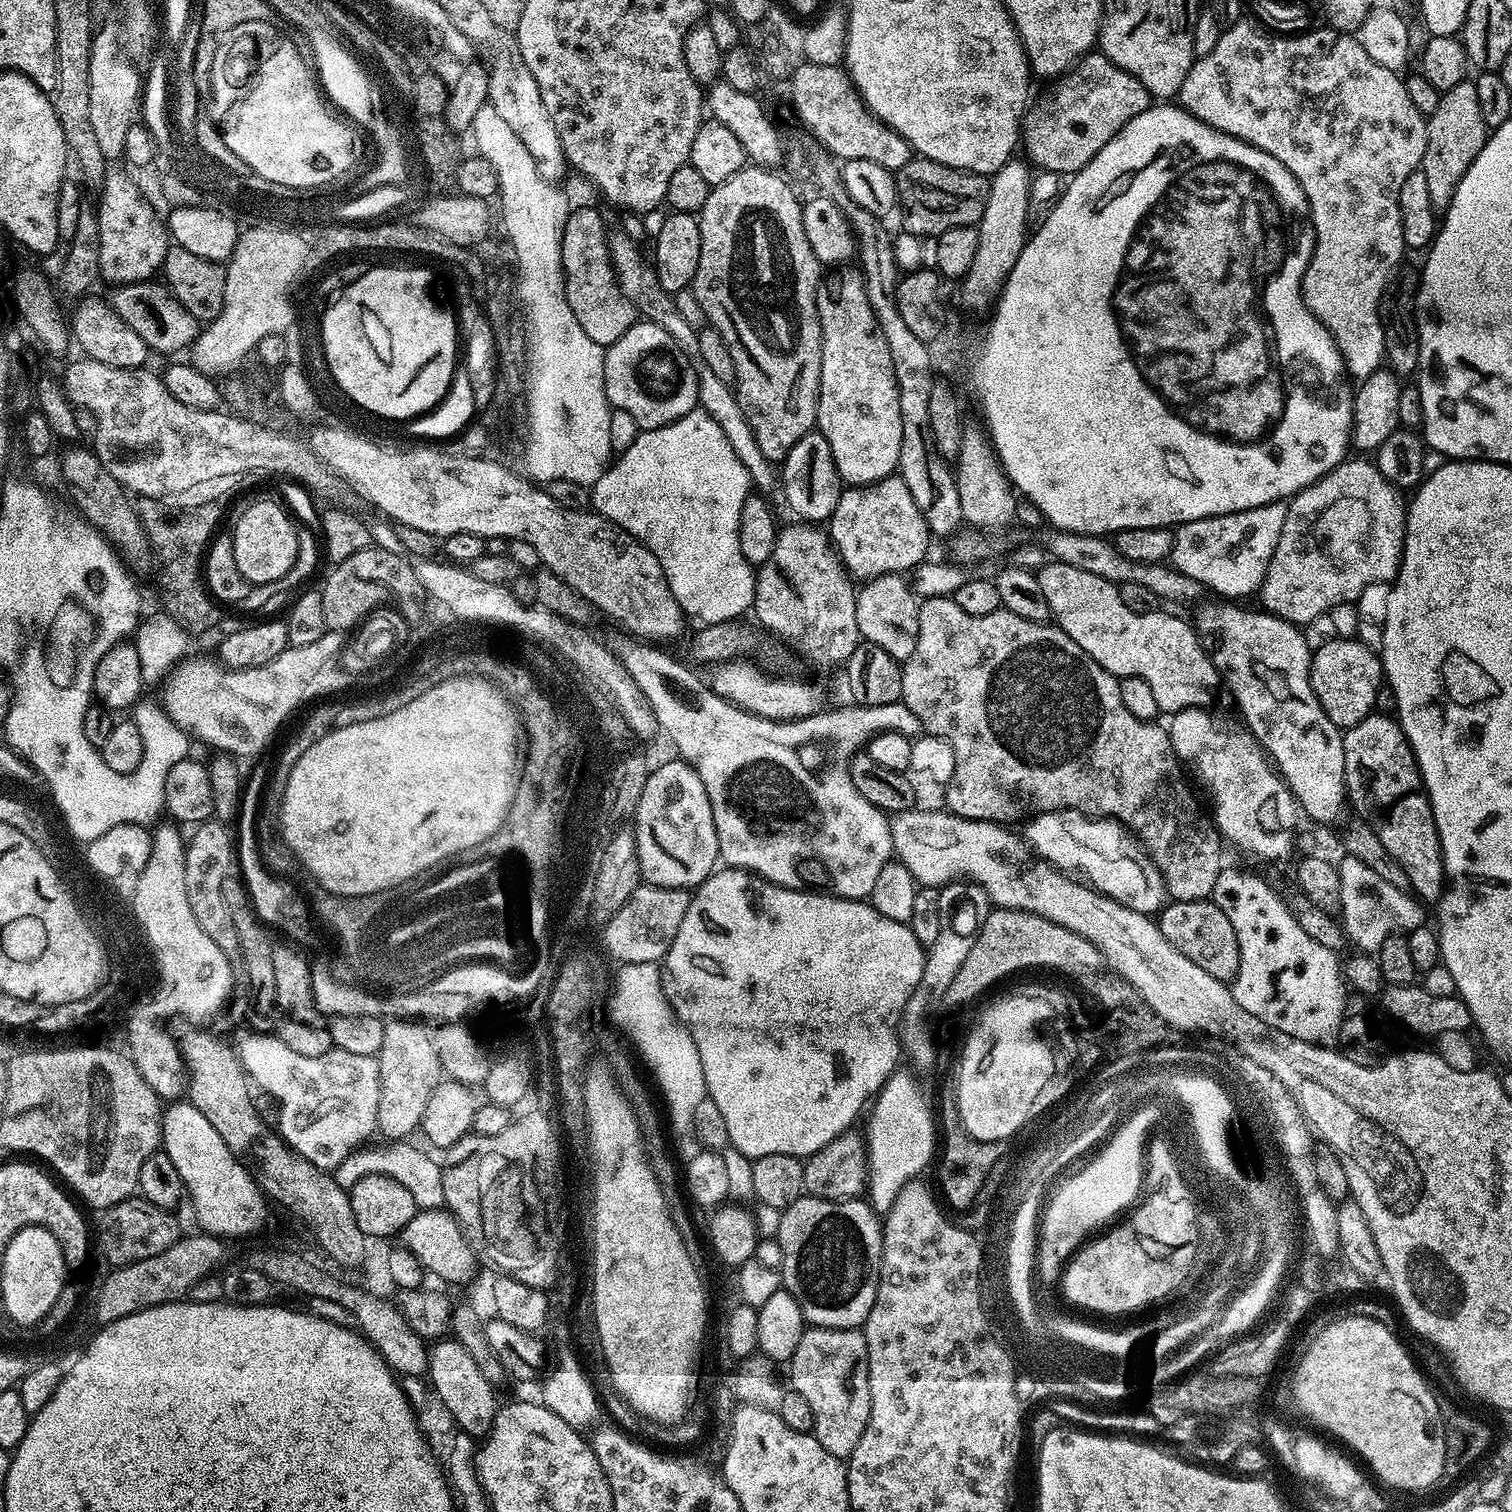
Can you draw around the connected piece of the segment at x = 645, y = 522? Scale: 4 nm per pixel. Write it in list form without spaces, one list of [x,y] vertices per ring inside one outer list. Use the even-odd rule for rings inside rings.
[[[693,410],[687,412],[682,419],[676,420],[672,424],[641,431],[639,438],[634,442],[634,446],[630,446],[630,450],[619,453],[609,463],[608,469],[602,474],[602,478],[598,478],[598,482],[591,485],[590,504],[610,523],[626,530],[636,540],[641,540],[652,551],[654,558],[658,558],[658,562],[666,574],[666,582],[670,586],[678,606],[684,611],[685,617],[692,619],[693,616],[694,619],[701,620],[699,622],[701,625],[711,626],[735,621],[747,608],[749,611],[753,607],[756,599],[757,573],[754,571],[753,565],[748,564],[746,558],[742,558],[742,546],[738,546],[738,526],[742,514],[742,502],[746,502],[752,487],[753,482],[748,477],[746,466],[742,466],[742,462],[738,462],[738,454],[734,454],[734,446],[730,446],[730,442],[726,442],[726,434],[722,434],[722,426],[718,426],[718,422],[714,422],[714,418],[710,418],[710,414],[706,414],[703,410]]]

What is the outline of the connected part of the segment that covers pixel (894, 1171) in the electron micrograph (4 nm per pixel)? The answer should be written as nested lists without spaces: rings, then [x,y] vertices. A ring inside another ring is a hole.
[[[899,1078],[887,1080],[887,1082],[884,1084],[884,1087],[880,1089],[878,1095],[875,1097],[874,1103],[871,1105],[871,1108],[872,1117],[870,1117],[868,1120],[868,1132],[866,1131],[866,1143],[868,1145],[868,1186],[866,1189],[866,1196],[872,1205],[873,1212],[877,1214],[883,1214],[890,1210],[890,1206],[894,1202],[894,1198],[898,1196],[898,1190],[900,1190],[902,1186],[908,1184],[909,1180],[917,1179],[917,1177],[921,1175],[920,1171],[922,1171],[923,1168],[931,1162],[931,1160],[933,1163],[934,1154],[932,1158],[932,1151],[934,1151],[935,1153],[938,1148],[938,1128],[937,1125],[934,1123],[933,1109],[932,1112],[930,1109],[928,1109],[928,1104],[926,1101],[924,1101],[923,1094],[920,1093],[919,1088],[912,1080],[899,1080]]]

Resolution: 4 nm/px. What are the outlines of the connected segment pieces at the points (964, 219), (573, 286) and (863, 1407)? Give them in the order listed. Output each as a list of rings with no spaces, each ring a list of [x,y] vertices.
[[[913,158],[894,173],[896,203],[903,231],[921,238],[935,238],[958,226],[979,225],[986,214],[986,198],[990,198],[989,177],[961,168],[951,168],[933,160]]]
[[[592,208],[569,211],[562,234],[562,266],[564,267],[564,293],[578,326],[586,330],[586,338],[607,346],[618,342],[632,324],[637,323],[635,306],[620,292],[612,261],[608,259],[608,241],[596,236],[596,212]]]
[[[809,1327],[798,1342],[798,1350],[794,1350],[790,1367],[791,1387],[814,1410],[812,1432],[818,1443],[835,1456],[851,1456],[854,1446],[858,1446],[858,1438],[868,1429],[870,1418],[868,1351],[863,1331]]]

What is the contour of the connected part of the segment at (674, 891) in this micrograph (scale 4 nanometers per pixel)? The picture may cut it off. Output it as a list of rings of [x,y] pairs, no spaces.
[[[637,888],[626,903],[612,913],[608,922],[606,934],[609,954],[620,964],[656,964],[663,961],[674,942],[674,934],[678,934],[678,926],[682,926],[682,918],[686,918],[689,899],[689,893],[682,888]]]

